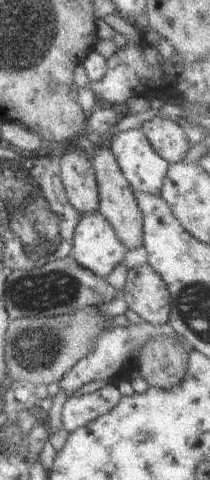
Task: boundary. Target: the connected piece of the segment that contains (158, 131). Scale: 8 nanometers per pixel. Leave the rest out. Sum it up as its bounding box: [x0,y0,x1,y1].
[139,115,191,164]

